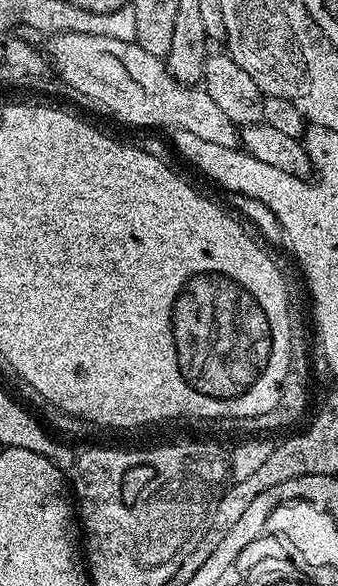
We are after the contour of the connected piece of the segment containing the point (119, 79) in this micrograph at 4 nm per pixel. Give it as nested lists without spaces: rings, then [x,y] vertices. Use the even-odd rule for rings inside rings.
[[[60,32],[52,35],[45,47],[50,63],[59,71],[59,76],[75,92],[80,92],[87,100],[100,104],[107,112],[112,112],[123,124],[132,124],[135,128],[167,128],[166,130],[189,130],[197,134],[207,144],[221,146],[231,150],[237,144],[237,125],[221,111],[217,102],[209,98],[202,87],[183,84],[167,69],[160,57],[149,54],[149,50],[141,50],[134,40],[120,42],[118,38],[105,38],[87,34],[69,34]]]

